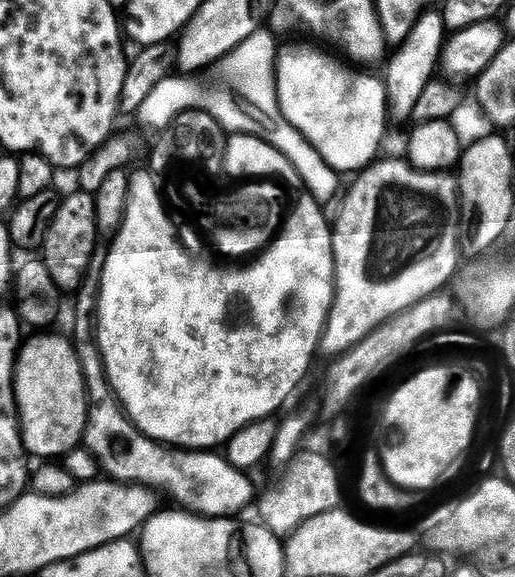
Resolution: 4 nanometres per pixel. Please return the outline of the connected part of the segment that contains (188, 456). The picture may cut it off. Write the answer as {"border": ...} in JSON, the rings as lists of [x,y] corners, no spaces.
{"border":[[[100,246],[95,249],[95,253],[93,254],[93,258],[89,262],[89,270],[85,274],[85,278],[83,279],[82,286],[79,287],[79,291],[77,295],[74,297],[75,300],[75,336],[73,335],[73,343],[75,349],[77,350],[77,354],[79,355],[79,361],[81,362],[81,370],[83,371],[83,377],[85,378],[85,382],[87,383],[87,429],[85,430],[85,434],[83,435],[83,443],[82,447],[86,449],[86,452],[89,453],[93,457],[93,459],[98,464],[98,471],[102,473],[104,477],[110,478],[112,480],[119,481],[120,484],[137,484],[142,488],[148,488],[151,492],[155,494],[161,494],[164,492],[165,495],[168,496],[169,499],[172,500],[172,505],[178,506],[184,512],[193,512],[197,516],[206,516],[208,518],[235,518],[240,515],[239,511],[242,510],[243,507],[246,506],[247,503],[250,502],[251,498],[255,494],[254,488],[251,486],[251,476],[248,473],[242,472],[241,470],[237,470],[232,466],[229,461],[227,461],[226,455],[216,454],[211,450],[184,450],[181,448],[176,448],[174,446],[168,446],[166,444],[160,444],[158,440],[151,440],[147,436],[144,436],[142,432],[139,431],[139,428],[135,423],[127,417],[127,413],[123,411],[118,400],[115,399],[114,392],[111,391],[111,383],[107,381],[107,371],[105,370],[105,366],[103,365],[103,355],[101,354],[101,350],[99,349],[99,334],[97,331],[97,313],[99,310],[99,291],[101,290],[101,278],[103,277],[103,271],[105,270],[105,262],[107,261],[107,248]]]}

